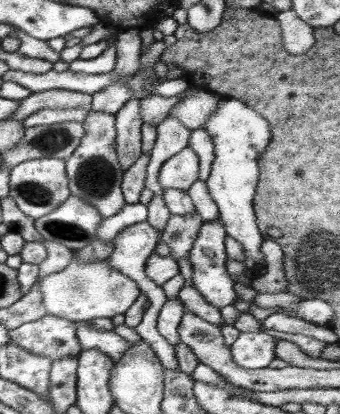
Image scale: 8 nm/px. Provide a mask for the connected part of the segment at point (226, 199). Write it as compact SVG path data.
M223 97L217 107L201 131L211 137L215 146L210 176L204 182L226 232L245 249L246 267L263 272L266 263L260 247L265 239L258 228L253 199L258 183L258 161L272 139L271 131L267 121L239 99Z

